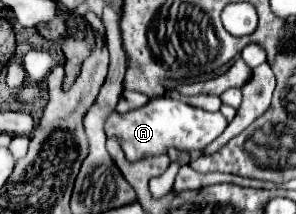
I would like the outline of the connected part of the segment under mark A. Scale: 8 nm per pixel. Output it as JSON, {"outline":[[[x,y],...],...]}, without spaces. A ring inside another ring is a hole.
{"outline":[[[156,97],[150,99],[148,105],[128,111],[124,115],[114,113],[106,121],[106,133],[108,137],[118,137],[122,141],[122,149],[126,153],[128,161],[138,161],[148,155],[160,155],[166,153],[168,147],[194,151],[204,149],[208,143],[212,143],[224,129],[228,121],[220,111],[210,113],[202,111],[198,107],[190,107],[182,101],[174,101],[170,97]]]}

